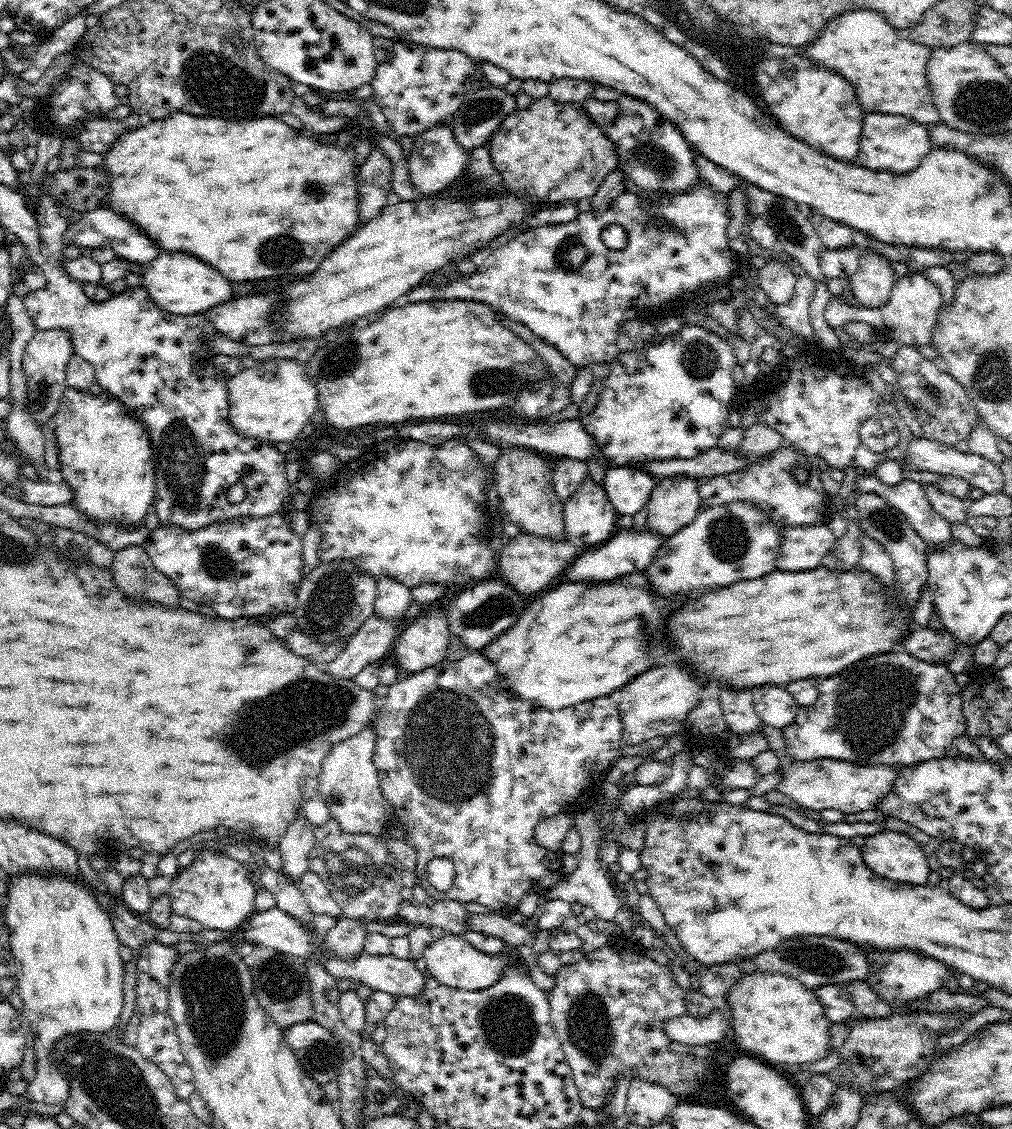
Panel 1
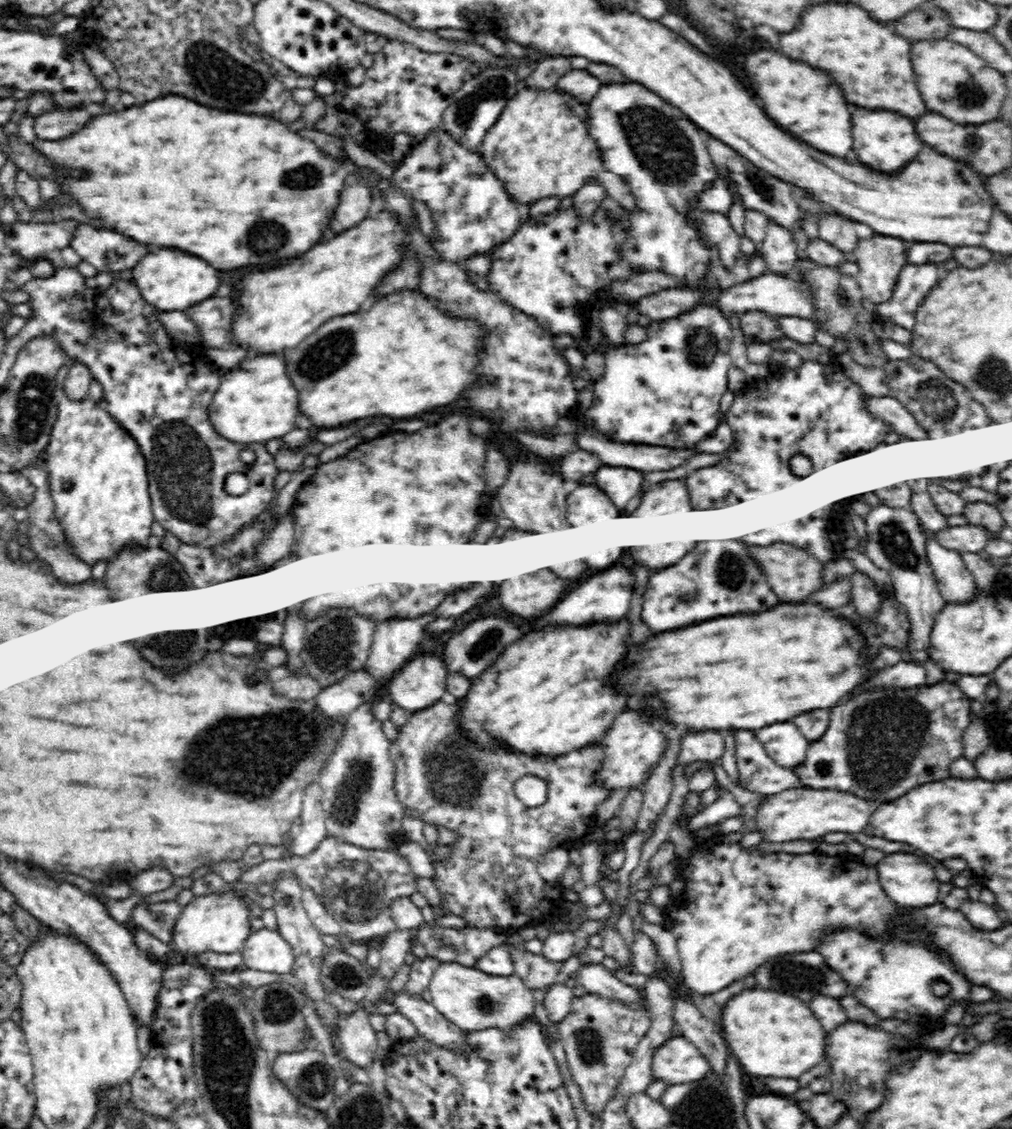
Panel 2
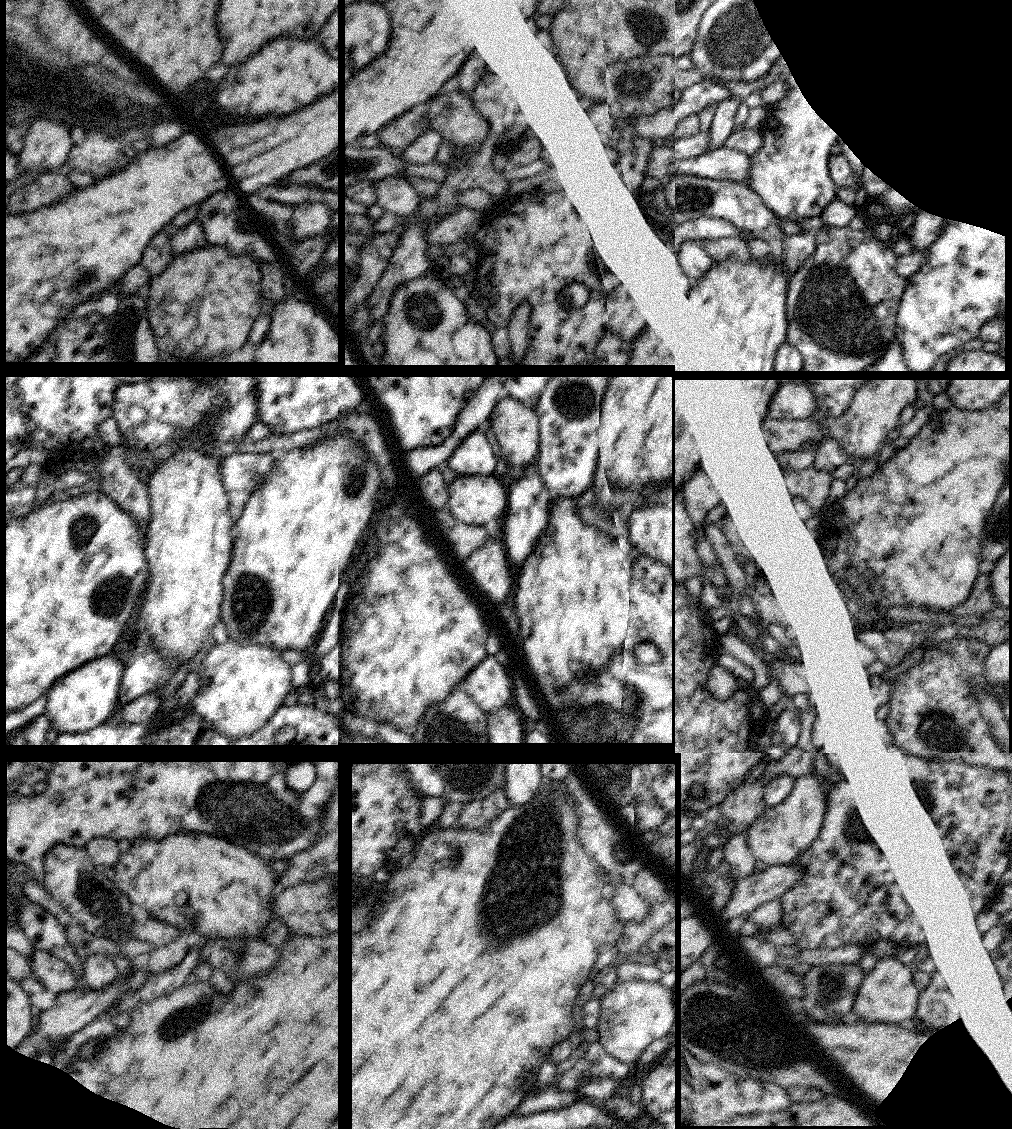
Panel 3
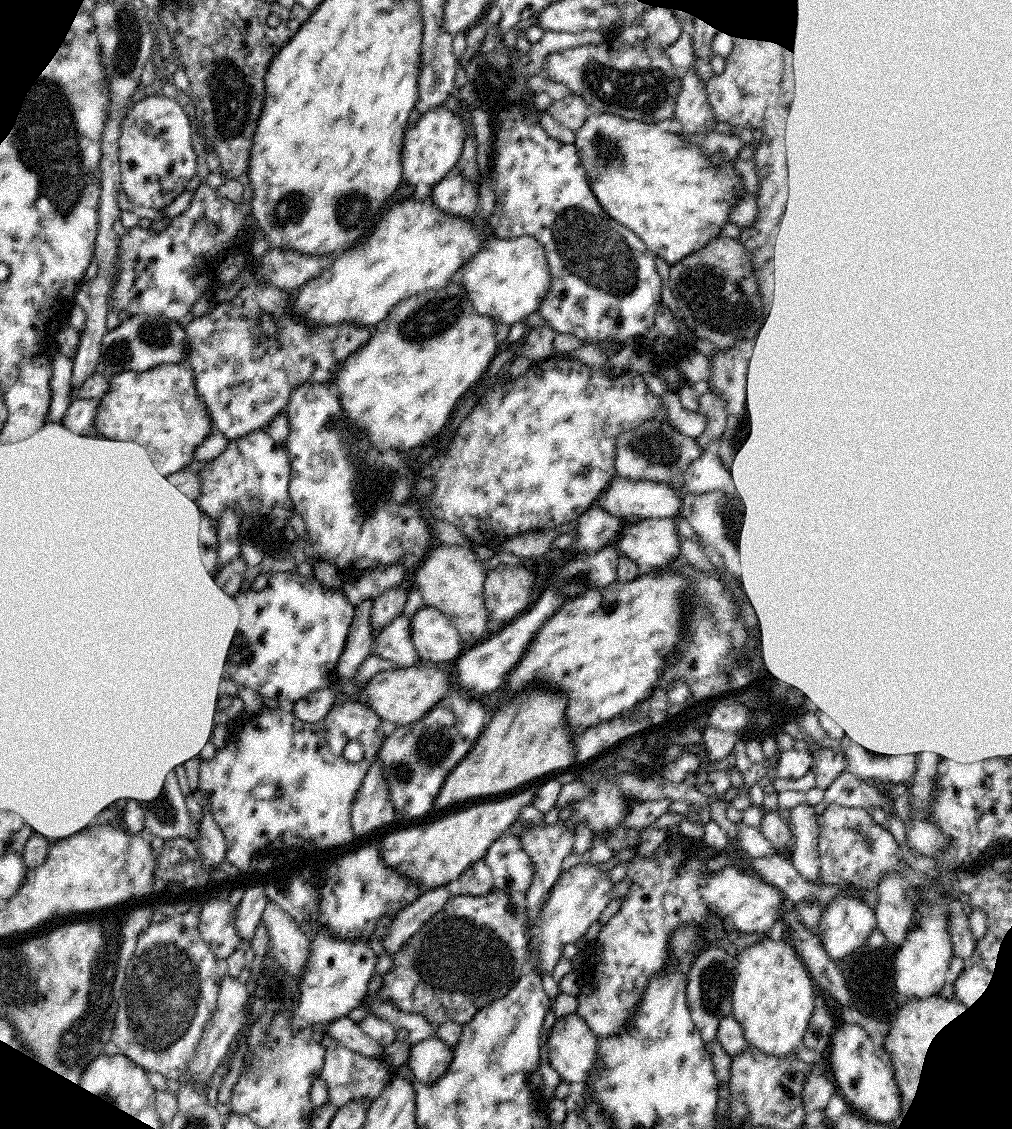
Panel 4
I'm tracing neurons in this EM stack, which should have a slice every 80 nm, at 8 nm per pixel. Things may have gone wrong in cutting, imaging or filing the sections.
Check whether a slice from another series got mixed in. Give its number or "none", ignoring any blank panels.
none

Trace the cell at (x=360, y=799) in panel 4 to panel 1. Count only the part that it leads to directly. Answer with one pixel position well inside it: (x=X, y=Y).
(x=804, y=546)

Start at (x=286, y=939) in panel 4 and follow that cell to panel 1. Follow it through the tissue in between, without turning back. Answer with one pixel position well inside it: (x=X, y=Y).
(x=909, y=497)

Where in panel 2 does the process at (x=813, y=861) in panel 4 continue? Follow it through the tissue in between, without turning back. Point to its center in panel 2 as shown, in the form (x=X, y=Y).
(x=599, y=980)

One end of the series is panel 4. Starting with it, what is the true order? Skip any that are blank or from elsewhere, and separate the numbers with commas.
4, 2, 3, 1

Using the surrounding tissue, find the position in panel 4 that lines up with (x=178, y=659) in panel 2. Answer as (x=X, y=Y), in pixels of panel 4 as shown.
(x=731, y=314)

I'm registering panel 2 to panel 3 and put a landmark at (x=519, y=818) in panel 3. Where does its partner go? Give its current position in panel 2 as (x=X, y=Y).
(x=315, y=708)

